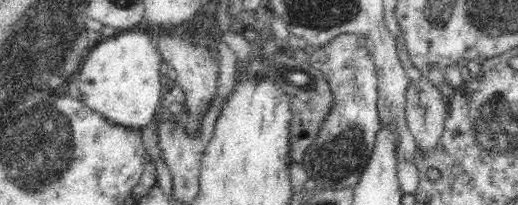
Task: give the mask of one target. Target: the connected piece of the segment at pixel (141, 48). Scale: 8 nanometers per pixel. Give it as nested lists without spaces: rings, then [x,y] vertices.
[[[142,27],[101,39],[82,61],[79,69],[80,99],[107,121],[131,130],[143,130],[159,110],[162,59],[151,45],[150,31]]]

